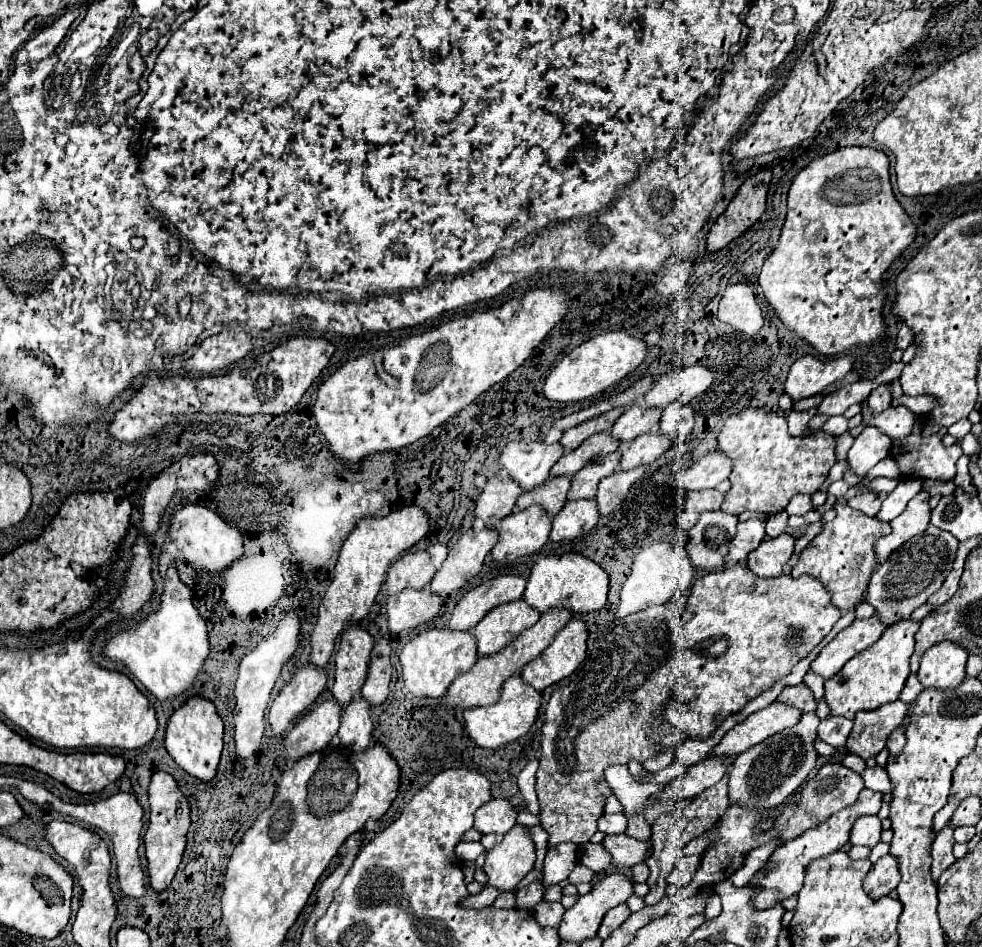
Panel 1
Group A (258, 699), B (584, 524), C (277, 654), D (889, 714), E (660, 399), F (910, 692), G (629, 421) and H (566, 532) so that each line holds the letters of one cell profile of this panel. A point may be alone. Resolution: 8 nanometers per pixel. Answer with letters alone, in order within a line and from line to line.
A C
B H
D
E
F
G

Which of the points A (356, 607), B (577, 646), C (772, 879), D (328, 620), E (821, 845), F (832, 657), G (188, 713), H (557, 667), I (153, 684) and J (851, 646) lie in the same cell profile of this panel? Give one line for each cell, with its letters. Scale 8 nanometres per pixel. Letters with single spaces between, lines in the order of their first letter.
A D
B H
C E
F J
G
I

